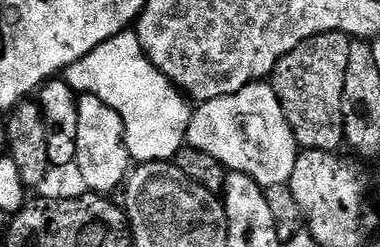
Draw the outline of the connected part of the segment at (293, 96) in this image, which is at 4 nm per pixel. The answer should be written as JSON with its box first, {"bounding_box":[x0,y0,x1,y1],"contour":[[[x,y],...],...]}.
{"bounding_box":[272,30,352,151],"contour":[[[334,30],[327,34],[317,34],[304,40],[288,56],[284,56],[276,64],[272,75],[272,85],[280,104],[284,108],[284,116],[296,136],[302,150],[337,151],[344,142],[344,116],[342,101],[344,100],[344,72],[348,72],[348,48],[352,39],[349,34],[337,34]]]}

